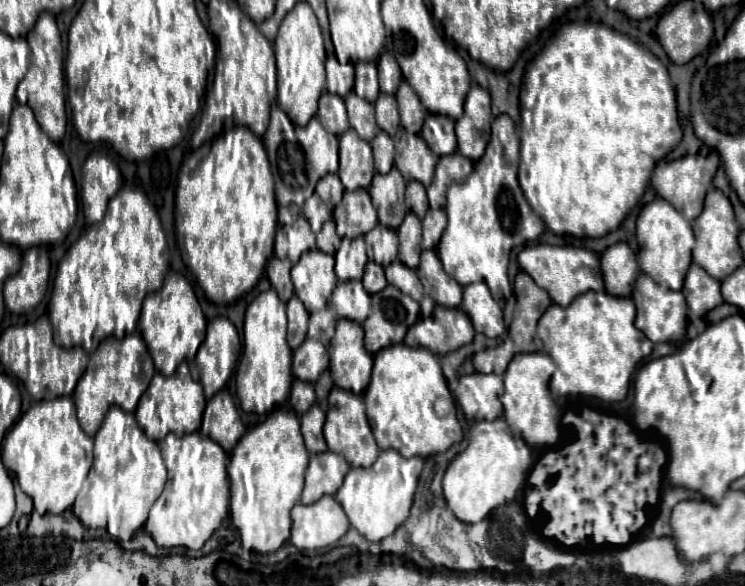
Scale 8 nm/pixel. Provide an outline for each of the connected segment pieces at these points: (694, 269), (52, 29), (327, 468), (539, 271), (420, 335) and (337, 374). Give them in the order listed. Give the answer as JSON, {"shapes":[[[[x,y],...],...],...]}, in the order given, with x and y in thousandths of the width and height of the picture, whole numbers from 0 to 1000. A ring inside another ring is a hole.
{"shapes":[[[[937,451],[926,454],[915,502],[921,505],[926,532],[934,539],[945,539],[972,515],[966,502],[966,481],[961,474],[953,474],[953,468],[948,468]]],[[[56,24],[56,31],[51,31],[46,51],[40,51],[40,58],[35,63],[40,82],[43,82],[43,109],[38,126],[30,133],[21,154],[21,169],[26,177],[38,179],[48,201],[51,212],[56,215],[56,222],[72,239],[83,239],[89,225],[89,162],[87,162],[87,133],[86,116],[86,85],[83,85],[83,68],[81,68],[81,55],[75,44],[74,29],[70,24]]],[[[448,771],[419,775],[416,795],[411,802],[411,826],[403,857],[419,860],[438,843],[451,843],[467,802],[470,792],[462,785],[459,775],[448,775]]],[[[719,416],[719,420],[706,420],[695,433],[695,451],[703,464],[714,471],[714,478],[728,488],[741,515],[752,522],[762,522],[773,505],[797,495],[808,498],[811,481],[805,471],[805,440],[800,430],[787,427],[787,423],[770,423],[770,420],[738,420],[738,416]]],[[[585,522],[577,541],[562,546],[548,563],[542,587],[597,606],[632,584],[636,572],[632,546],[620,526]]],[[[456,543],[451,573],[440,590],[443,638],[454,662],[489,672],[497,652],[499,604],[489,597],[489,563],[481,549]]]]}

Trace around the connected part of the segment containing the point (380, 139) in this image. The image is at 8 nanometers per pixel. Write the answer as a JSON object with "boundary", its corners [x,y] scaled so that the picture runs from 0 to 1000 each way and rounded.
{"boundary":[[[507,225],[505,235],[497,242],[502,256],[502,283],[505,294],[521,297],[526,280],[529,280],[529,242],[518,225]]]}

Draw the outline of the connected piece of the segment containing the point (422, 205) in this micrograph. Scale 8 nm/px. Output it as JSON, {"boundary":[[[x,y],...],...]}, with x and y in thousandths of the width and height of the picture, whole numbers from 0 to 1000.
{"boundary":[[[550,311],[545,317],[545,355],[556,362],[561,372],[569,372],[569,365],[574,362],[572,321],[564,311]]]}

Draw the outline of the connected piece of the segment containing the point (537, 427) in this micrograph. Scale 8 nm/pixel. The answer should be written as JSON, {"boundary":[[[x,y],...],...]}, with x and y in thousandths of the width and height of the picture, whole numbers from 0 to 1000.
{"boundary":[[[728,596],[725,601],[693,604],[677,638],[677,672],[671,686],[677,689],[677,717],[687,737],[695,737],[709,761],[741,761],[752,744],[752,703],[736,666],[736,652],[746,621]]]}

